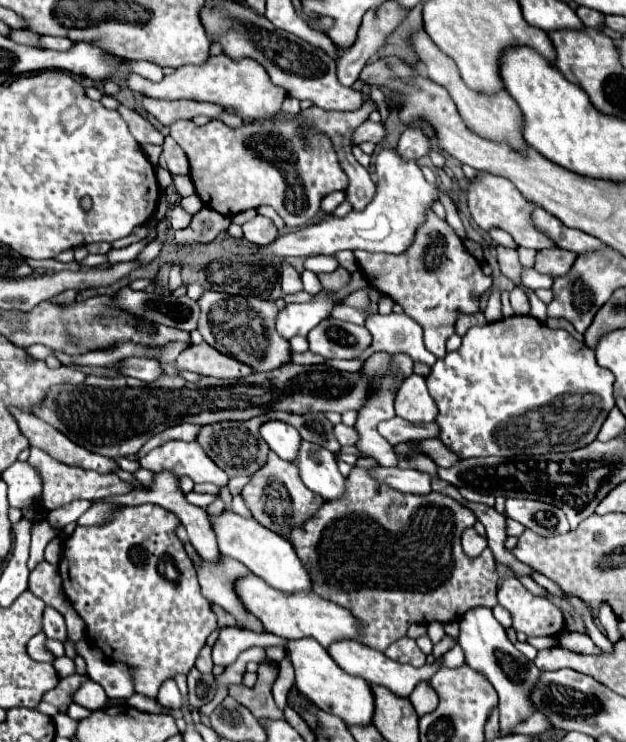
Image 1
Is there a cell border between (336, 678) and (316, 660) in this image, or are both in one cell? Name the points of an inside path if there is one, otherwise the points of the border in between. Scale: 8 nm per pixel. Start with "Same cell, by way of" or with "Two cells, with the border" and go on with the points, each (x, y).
Same cell, by way of (325, 671)

